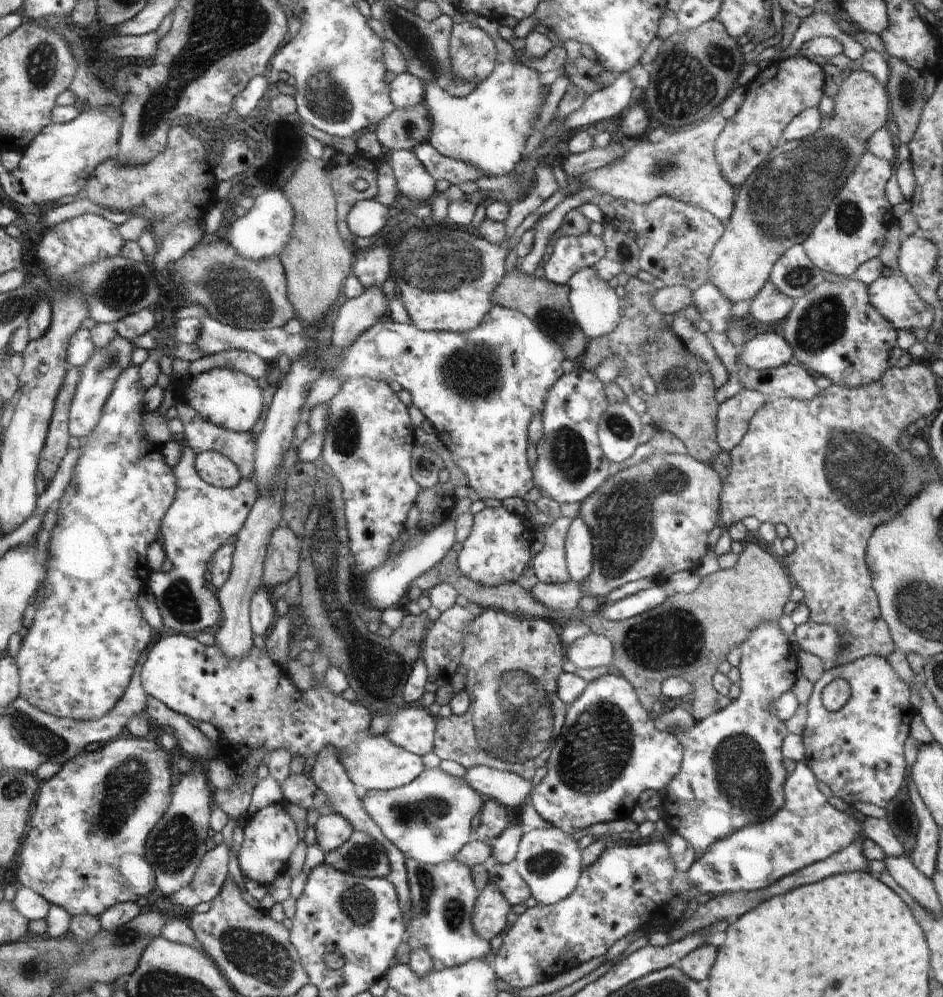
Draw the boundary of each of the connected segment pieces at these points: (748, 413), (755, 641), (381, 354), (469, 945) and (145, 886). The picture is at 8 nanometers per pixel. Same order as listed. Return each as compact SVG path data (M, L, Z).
M741 390L719 404L718 443L730 453L742 444L752 417L766 404L766 396L758 390Z
M776 620L762 622L741 646L742 656L737 666L741 676L738 698L731 700L720 712L697 721L690 730L681 732L680 729L672 729L683 746L683 762L682 768L666 786L668 790L664 800L661 800L661 818L670 831L682 836L694 848L698 857L716 841L730 837L754 822L764 822L774 817L786 804L786 769L782 766L784 758L780 746L789 732L785 721L770 712L770 704L778 700L778 696L795 688L800 664L796 656L792 656L790 644Z
M502 305L492 306L491 312L487 314L483 320L483 324L474 330L468 332L448 332L448 331L423 331L412 323L397 322L376 322L370 330L367 330L362 337L356 341L354 346L350 346L348 350L344 350L344 354L336 354L336 350L332 348L332 343L322 344L322 362L324 362L324 370L330 372L334 378L358 378L368 377L384 382L393 382L398 388L408 390L411 395L412 405L416 406L425 418L432 422L437 436L445 444L446 448L452 452L453 463L464 472L467 480L467 486L472 488L478 498L482 501L486 498L512 498L518 496L523 498L526 492L534 486L532 484L532 474L530 474L530 464L526 462L526 448L528 448L528 434L526 434L526 426L530 426L536 414L543 414L543 409L547 404L547 397L550 396L551 388L562 378L562 362L566 356L563 344L558 339L539 327L539 324L525 315L522 311L503 307Z
M405 859L405 867L412 898L408 918L410 948L424 948L433 961L440 960L446 968L487 956L491 952L490 943L476 934L472 922L479 891L474 885L470 867L456 860L427 865L416 859Z
M120 738L120 740L110 741L103 744L97 751L84 751L76 758L73 758L63 766L63 769L54 775L49 781L44 783L40 790L40 798L37 798L36 814L32 817L32 826L29 829L28 838L25 839L24 850L21 852L19 862L19 886L33 888L47 898L51 904L63 906L70 915L87 915L102 917L113 906L119 903L136 902L142 896L148 896L157 887L156 869L148 860L148 839L156 825L163 820L164 816L172 806L172 766L170 766L170 756L162 745L158 746L154 740L146 738Z

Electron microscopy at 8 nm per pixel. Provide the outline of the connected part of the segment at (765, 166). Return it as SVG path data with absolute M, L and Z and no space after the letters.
M861 70L851 71L850 76L839 85L834 99L833 112L828 124L818 128L812 136L802 140L781 141L770 156L739 188L735 212L731 222L723 230L720 240L708 259L708 282L712 282L730 302L752 300L770 278L776 260L791 246L800 245L811 236L816 225L823 220L837 191L847 184L848 178L859 168L860 156L867 150L868 138L880 130L888 120L888 95L884 83L875 75Z

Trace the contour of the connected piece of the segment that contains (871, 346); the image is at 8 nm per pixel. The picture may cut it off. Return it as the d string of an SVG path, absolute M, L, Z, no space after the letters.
M852 277L847 280L840 278L834 282L824 279L822 284L816 286L816 290L810 294L806 292L804 298L794 301L794 308L784 326L784 340L790 343L795 362L808 366L808 370L814 374L826 376L832 380L832 385L848 388L866 386L883 377L890 368L891 350L898 346L898 334L895 326L871 302L870 287Z

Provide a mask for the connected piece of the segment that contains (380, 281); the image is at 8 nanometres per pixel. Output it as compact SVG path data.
M373 245L373 247L358 251L352 270L355 277L363 283L364 290L383 286L390 276L391 255L391 249L387 245L378 247Z

